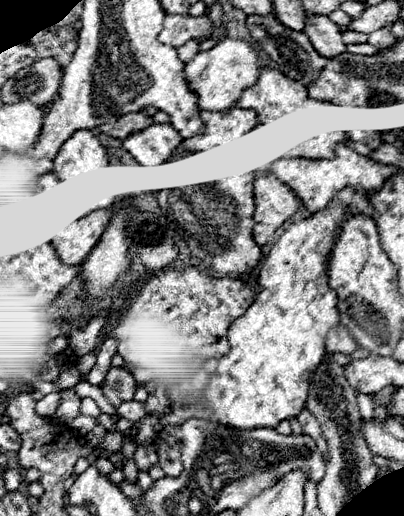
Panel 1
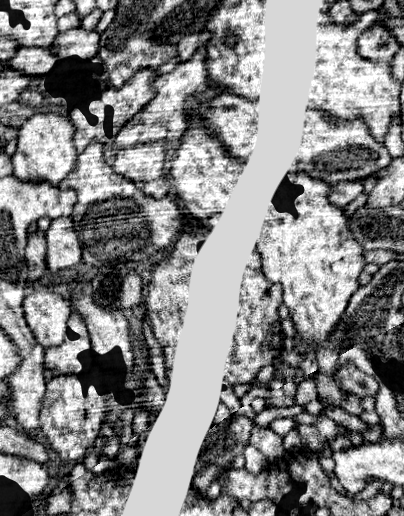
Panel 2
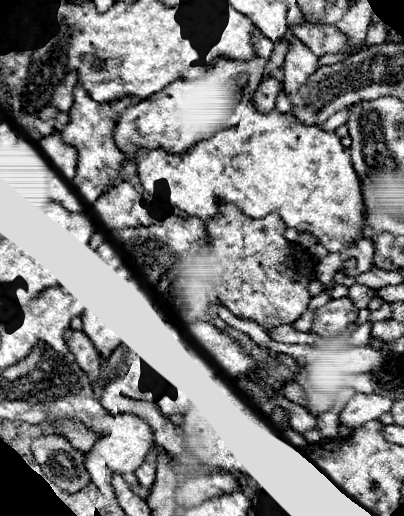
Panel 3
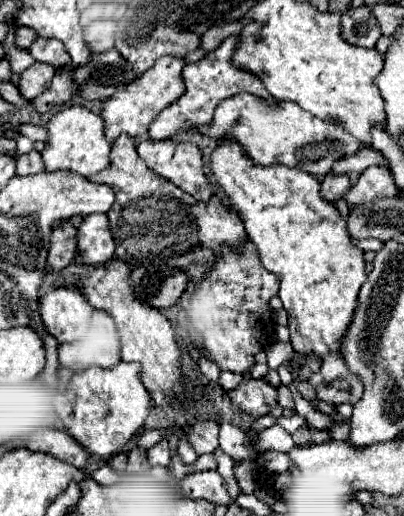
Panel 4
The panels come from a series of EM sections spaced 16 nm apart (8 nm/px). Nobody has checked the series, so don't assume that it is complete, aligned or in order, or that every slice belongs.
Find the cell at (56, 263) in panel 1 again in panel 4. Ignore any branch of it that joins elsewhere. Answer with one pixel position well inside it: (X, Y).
(104, 409)

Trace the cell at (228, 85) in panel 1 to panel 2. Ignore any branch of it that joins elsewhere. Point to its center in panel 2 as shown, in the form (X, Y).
(45, 151)

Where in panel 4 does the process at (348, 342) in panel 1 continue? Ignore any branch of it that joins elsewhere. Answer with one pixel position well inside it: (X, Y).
(333, 188)

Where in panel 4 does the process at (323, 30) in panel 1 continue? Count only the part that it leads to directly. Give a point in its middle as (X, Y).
(100, 35)

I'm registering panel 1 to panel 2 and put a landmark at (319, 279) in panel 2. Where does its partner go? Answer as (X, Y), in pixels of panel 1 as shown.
(258, 385)

